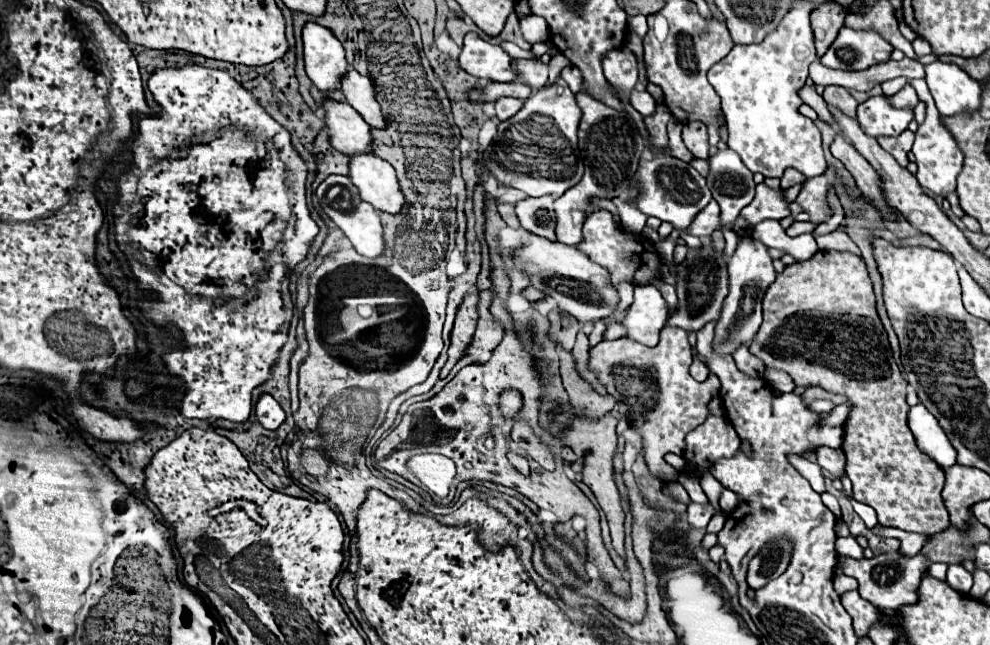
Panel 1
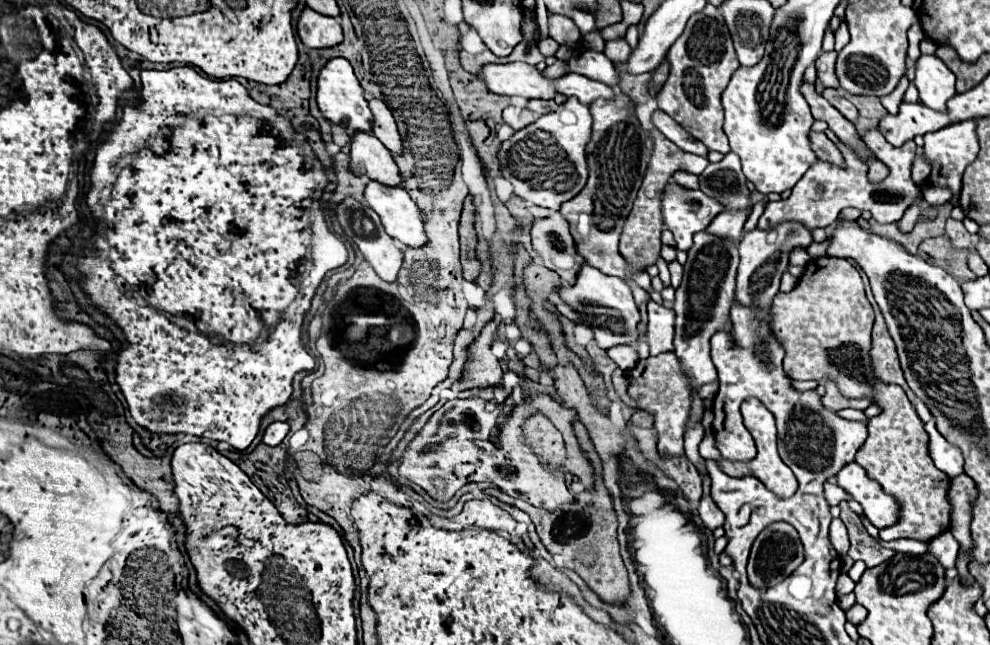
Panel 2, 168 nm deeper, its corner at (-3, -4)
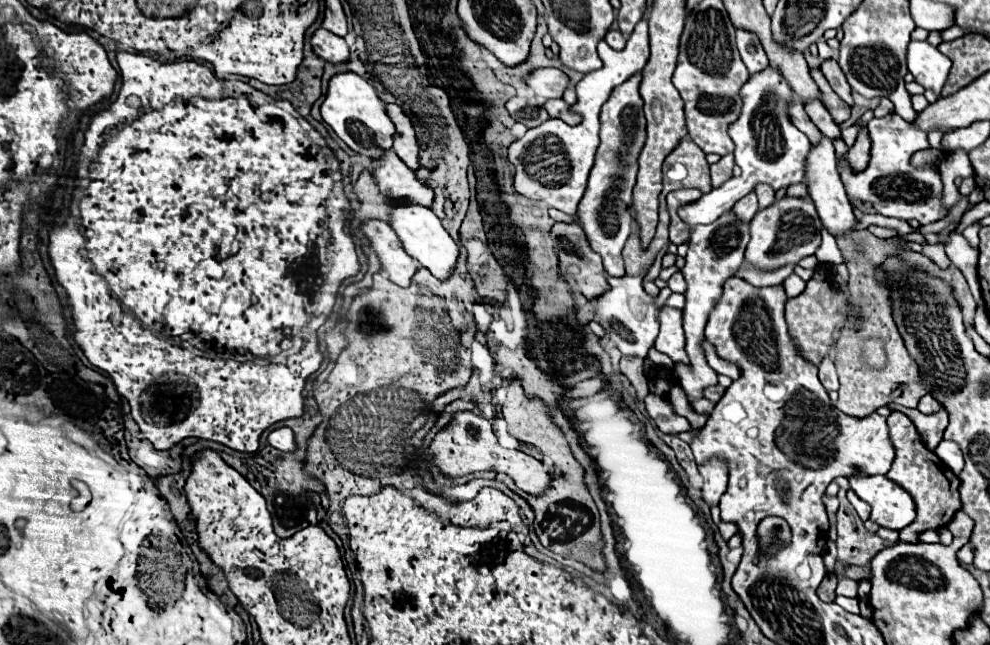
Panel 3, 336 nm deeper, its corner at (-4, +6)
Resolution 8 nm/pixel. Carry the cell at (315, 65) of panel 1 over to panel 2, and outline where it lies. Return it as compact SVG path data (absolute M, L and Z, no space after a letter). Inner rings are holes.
M342 57L330 59L326 63L326 67L320 71L320 77L318 77L318 107L330 123L344 125L348 137L354 137L356 133L372 133L374 117L372 117L370 107L368 107L368 97L366 97L364 89L360 87L360 83L358 83L358 79L352 71L352 65Z

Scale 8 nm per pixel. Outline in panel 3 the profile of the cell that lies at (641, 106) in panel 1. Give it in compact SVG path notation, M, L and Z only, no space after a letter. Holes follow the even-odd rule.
M541 67L525 75L525 85L541 99L559 99L569 87L569 75L555 67Z

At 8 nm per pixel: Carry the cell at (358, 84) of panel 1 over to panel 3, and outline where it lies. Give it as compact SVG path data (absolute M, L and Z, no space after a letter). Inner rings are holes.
M395 103L387 105L387 115L395 125L395 135L393 135L393 151L399 155L399 159L409 167L417 169L419 167L419 147L415 139L413 125L409 117L403 113L403 109Z

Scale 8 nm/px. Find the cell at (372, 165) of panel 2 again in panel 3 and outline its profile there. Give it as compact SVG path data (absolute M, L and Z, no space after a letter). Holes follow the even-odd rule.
M387 149L383 151L383 157L373 159L373 179L381 193L391 199L405 199L421 205L431 205L433 201L433 189L421 183L393 149Z

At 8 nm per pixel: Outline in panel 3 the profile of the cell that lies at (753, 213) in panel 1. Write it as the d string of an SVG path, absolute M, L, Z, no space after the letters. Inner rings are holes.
M897 113L885 117L873 117L867 125L871 139L871 159L863 171L853 171L847 157L837 161L841 181L847 189L847 195L857 201L867 201L875 207L877 213L897 219L917 219L921 225L933 223L947 213L947 207L941 205L941 177L935 167L913 167L909 163L911 155L919 149L929 147L927 133L911 127Z

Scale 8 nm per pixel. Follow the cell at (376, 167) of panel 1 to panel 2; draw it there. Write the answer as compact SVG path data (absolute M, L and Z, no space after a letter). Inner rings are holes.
M370 181L364 193L366 203L378 213L386 233L398 239L402 245L420 249L428 245L424 231L424 217L416 203L410 199L408 191L402 187L384 187Z

